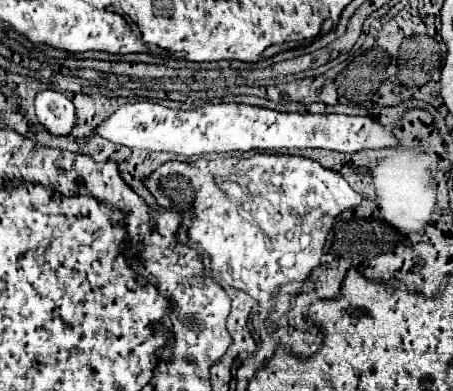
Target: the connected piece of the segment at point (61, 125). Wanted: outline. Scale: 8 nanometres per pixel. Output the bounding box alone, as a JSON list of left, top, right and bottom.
[35,91,77,137]

